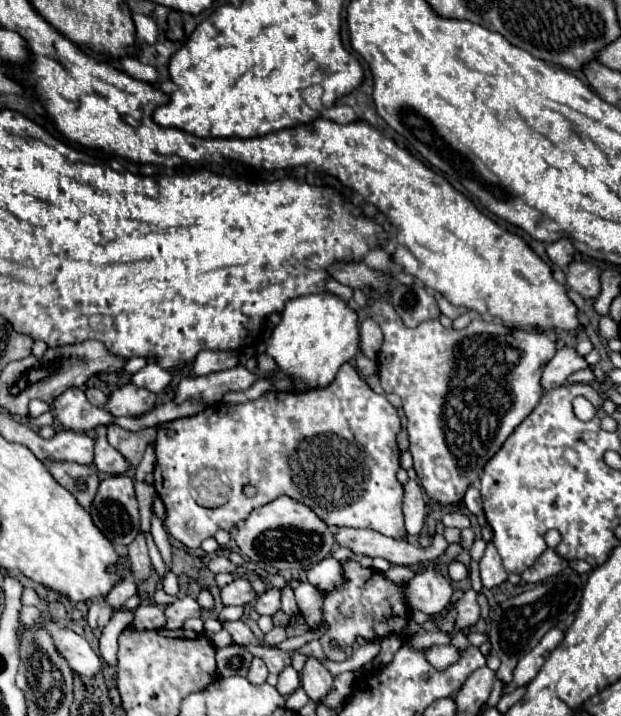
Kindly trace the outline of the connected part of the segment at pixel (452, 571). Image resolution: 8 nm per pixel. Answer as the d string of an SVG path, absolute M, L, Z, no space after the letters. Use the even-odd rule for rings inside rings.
M452 562L450 568L448 568L448 576L450 576L450 580L460 582L460 580L464 580L468 576L468 570L466 570L466 566L462 562Z

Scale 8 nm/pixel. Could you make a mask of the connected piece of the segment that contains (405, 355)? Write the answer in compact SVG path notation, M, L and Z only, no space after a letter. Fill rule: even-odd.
M374 302L370 316L378 322L384 334L378 352L380 384L386 394L398 394L408 418L406 434L414 470L422 488L440 504L458 504L466 488L480 478L484 464L498 452L514 428L536 408L542 398L540 376L544 364L552 360L558 346L546 332L512 330L500 320L474 318L464 330L444 328L438 320L426 320L416 328L406 328L390 302Z

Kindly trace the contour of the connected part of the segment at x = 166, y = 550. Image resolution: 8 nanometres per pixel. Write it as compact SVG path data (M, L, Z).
M152 512L152 538L154 538L154 544L158 546L162 558L166 564L172 562L172 550L170 550L170 542L168 542L168 534L164 530L164 522Z

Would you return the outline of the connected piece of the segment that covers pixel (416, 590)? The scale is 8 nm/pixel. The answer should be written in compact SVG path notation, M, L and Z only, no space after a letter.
M432 568L418 572L404 586L404 600L412 612L420 610L424 614L436 614L444 606L448 606L450 596L452 596L450 582Z

